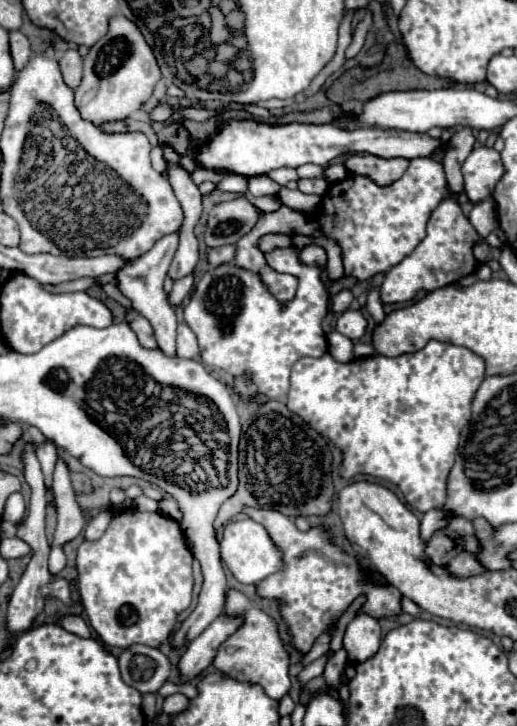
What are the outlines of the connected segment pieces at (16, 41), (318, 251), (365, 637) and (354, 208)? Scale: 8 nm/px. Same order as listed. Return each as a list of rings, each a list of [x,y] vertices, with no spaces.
[[[11,31],[9,43],[11,43],[11,57],[13,57],[13,63],[15,63],[15,69],[21,71],[25,67],[25,63],[29,61],[29,55],[31,55],[29,39],[19,31]]]
[[[309,245],[305,249],[301,249],[301,261],[311,265],[311,263],[317,263],[323,267],[323,283],[327,285],[327,273],[325,273],[325,263],[327,263],[327,255],[325,255],[325,249],[323,247],[317,247],[317,245]]]
[[[359,613],[345,631],[343,647],[349,653],[351,663],[361,663],[375,655],[381,643],[381,627],[379,621],[367,613]]]
[[[433,157],[411,159],[405,175],[395,181],[391,187],[379,187],[371,179],[361,175],[347,175],[347,179],[337,181],[329,187],[327,195],[321,203],[321,215],[311,219],[301,211],[293,211],[289,207],[281,207],[275,213],[261,213],[259,223],[253,227],[249,235],[237,241],[235,265],[245,267],[261,275],[263,283],[279,301],[289,301],[295,297],[297,279],[291,275],[275,273],[267,263],[263,253],[257,249],[257,239],[267,233],[305,233],[305,235],[325,235],[339,241],[343,249],[345,275],[353,275],[357,279],[371,279],[377,273],[387,273],[395,263],[399,263],[405,255],[409,255],[425,235],[427,219],[433,209],[451,197],[447,177],[443,165]]]

